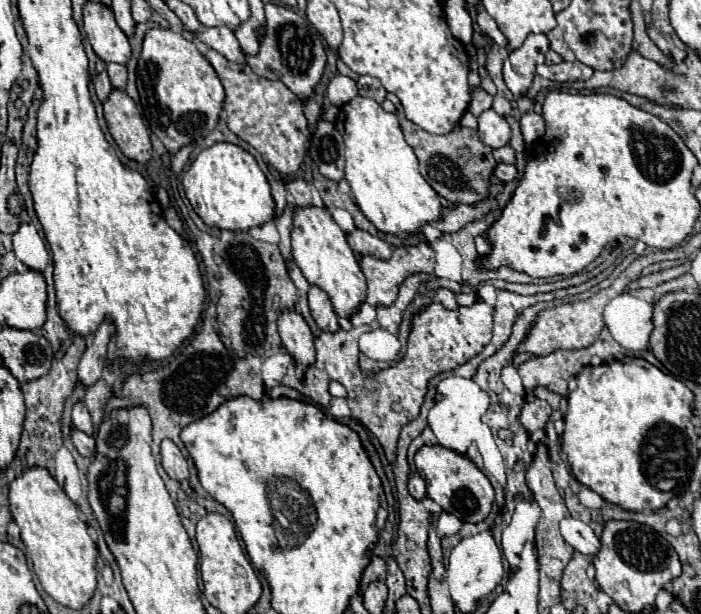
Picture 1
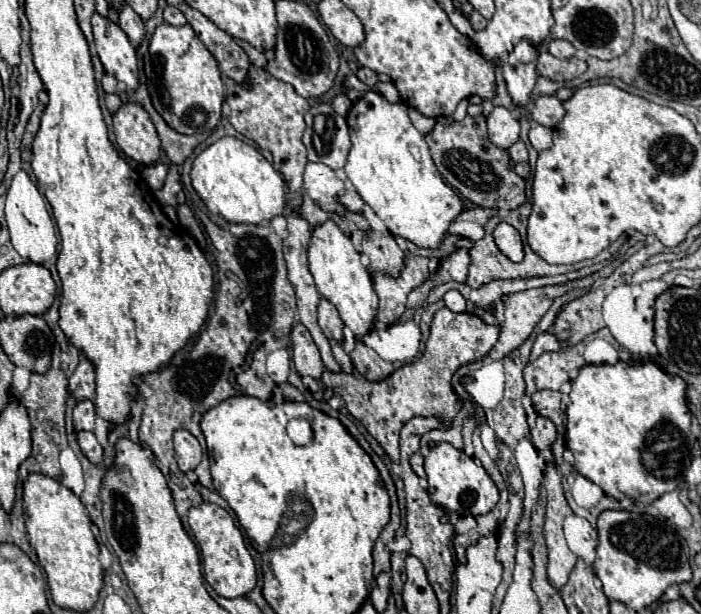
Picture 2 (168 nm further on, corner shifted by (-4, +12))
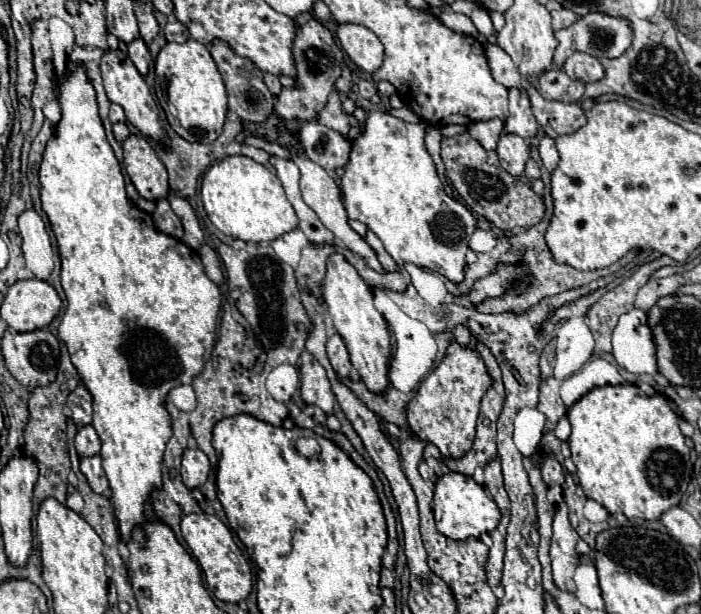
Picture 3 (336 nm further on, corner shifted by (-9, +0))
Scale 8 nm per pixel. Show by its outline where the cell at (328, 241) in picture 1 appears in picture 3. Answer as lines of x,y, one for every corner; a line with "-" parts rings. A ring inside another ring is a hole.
332,254
326,264
326,278
322,282
322,298
334,320
336,332
342,336
352,366
372,392
382,392
388,386
388,362
390,362
390,332
384,316
376,310
370,286
360,278
356,268
342,256

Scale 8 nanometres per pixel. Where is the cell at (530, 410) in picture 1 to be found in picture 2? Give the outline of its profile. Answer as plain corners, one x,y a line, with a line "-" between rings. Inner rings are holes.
537,416
535,428
531,430
531,442
539,452
545,450
545,448
551,448
551,444
555,442
555,426
553,426
553,422
543,418
543,416

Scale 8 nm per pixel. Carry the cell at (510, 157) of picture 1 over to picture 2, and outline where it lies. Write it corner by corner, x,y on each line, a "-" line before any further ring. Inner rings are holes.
517,140
517,142
509,148
509,156
511,156
513,162
527,162
527,160
529,160
527,148
525,148
525,144
523,144
521,140

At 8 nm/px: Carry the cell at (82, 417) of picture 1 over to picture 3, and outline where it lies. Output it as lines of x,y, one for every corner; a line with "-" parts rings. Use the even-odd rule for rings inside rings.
82,426
82,428
78,428
74,446
76,446
76,450
78,450
80,456
100,454
100,440
98,440
98,434
96,434
96,430
94,430
92,426

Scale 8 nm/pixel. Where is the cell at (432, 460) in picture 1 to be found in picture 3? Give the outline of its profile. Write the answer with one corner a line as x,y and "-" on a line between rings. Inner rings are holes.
460,472
442,474
436,480
432,510
434,510
438,532
454,540
478,538
482,532
492,532
500,522
500,510
494,504
492,496
486,492
486,488
476,484
470,476
462,476

